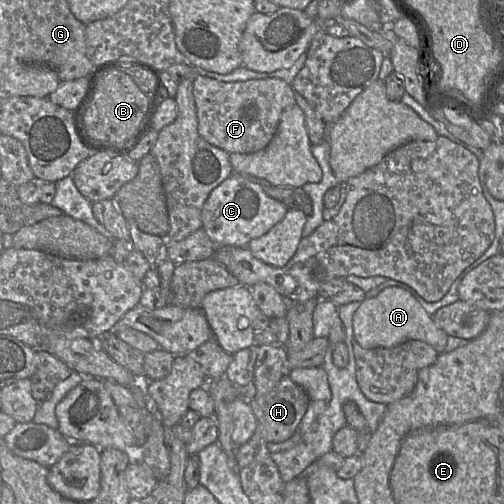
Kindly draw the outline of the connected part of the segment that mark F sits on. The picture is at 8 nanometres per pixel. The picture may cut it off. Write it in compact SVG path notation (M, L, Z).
M198 75L193 82L193 96L200 136L229 154L265 149L275 135L284 109L296 104L292 85L279 78L222 82Z

